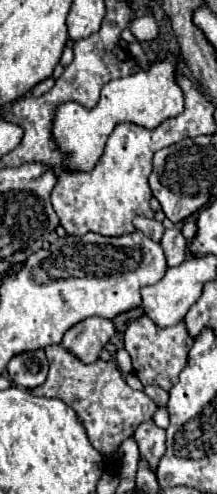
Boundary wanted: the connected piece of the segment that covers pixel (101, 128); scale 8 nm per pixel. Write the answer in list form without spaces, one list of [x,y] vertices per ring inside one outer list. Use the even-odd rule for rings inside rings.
[[[166,52],[164,58],[152,60],[148,70],[140,68],[130,76],[110,80],[102,88],[100,100],[94,108],[84,108],[78,102],[60,104],[52,124],[52,140],[56,142],[56,148],[64,154],[62,168],[68,172],[90,172],[100,160],[108,136],[122,122],[132,122],[152,130],[158,128],[164,120],[182,114],[184,94],[182,88],[178,86],[176,76],[178,76],[178,58],[172,52]]]

